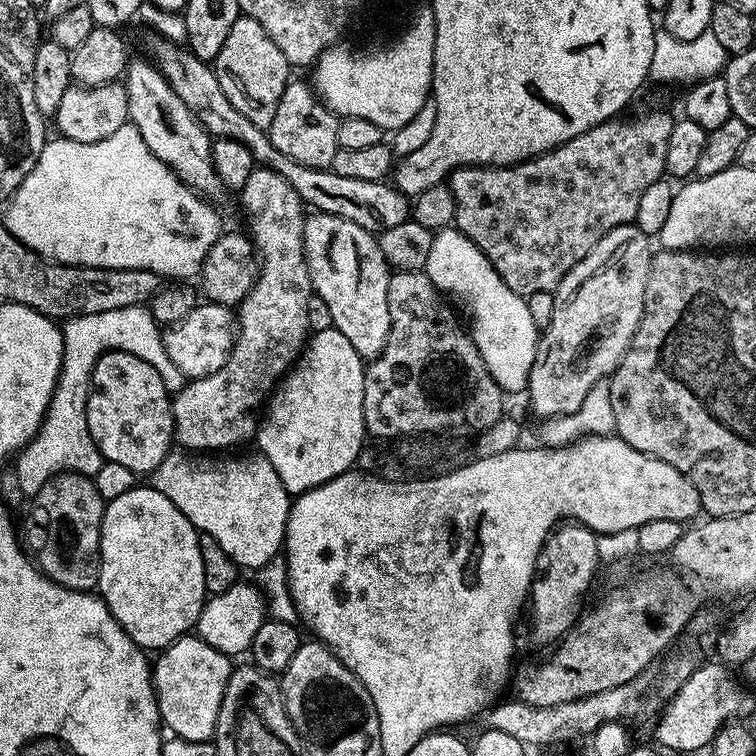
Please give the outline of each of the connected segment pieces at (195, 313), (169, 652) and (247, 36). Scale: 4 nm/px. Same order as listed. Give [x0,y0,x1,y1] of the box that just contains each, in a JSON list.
[[162,302,234,381],[152,634,234,742],[214,14,290,130]]

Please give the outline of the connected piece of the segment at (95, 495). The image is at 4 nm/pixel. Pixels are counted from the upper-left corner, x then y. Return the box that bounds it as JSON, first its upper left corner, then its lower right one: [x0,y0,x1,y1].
[26,472,106,592]

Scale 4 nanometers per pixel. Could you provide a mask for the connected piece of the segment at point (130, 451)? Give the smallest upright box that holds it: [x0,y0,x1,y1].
[84,352,176,473]

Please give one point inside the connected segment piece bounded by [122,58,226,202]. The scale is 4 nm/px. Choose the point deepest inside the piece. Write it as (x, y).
(174, 136)

